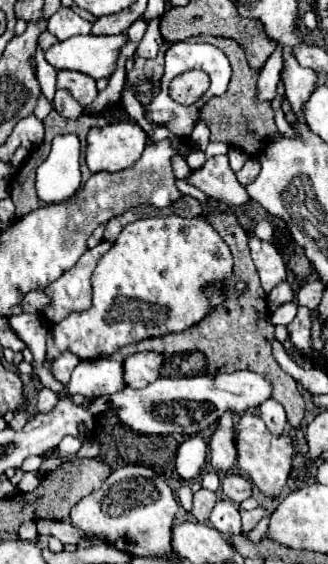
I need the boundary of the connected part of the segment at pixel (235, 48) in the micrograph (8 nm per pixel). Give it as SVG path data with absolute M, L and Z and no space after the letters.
M204 35L204 43L212 43L220 51L226 53L226 57L230 59L230 65L232 65L232 79L230 79L230 85L228 85L228 89L226 89L224 95L212 97L210 101L206 101L198 109L198 119L208 125L208 129L210 129L210 141L220 141L220 143L226 143L226 145L234 145L234 147L242 149L248 155L260 153L260 149L266 145L268 135L278 133L278 129L276 129L270 101L258 103L254 99L258 71L250 71L250 67L246 63L244 49L236 41Z

